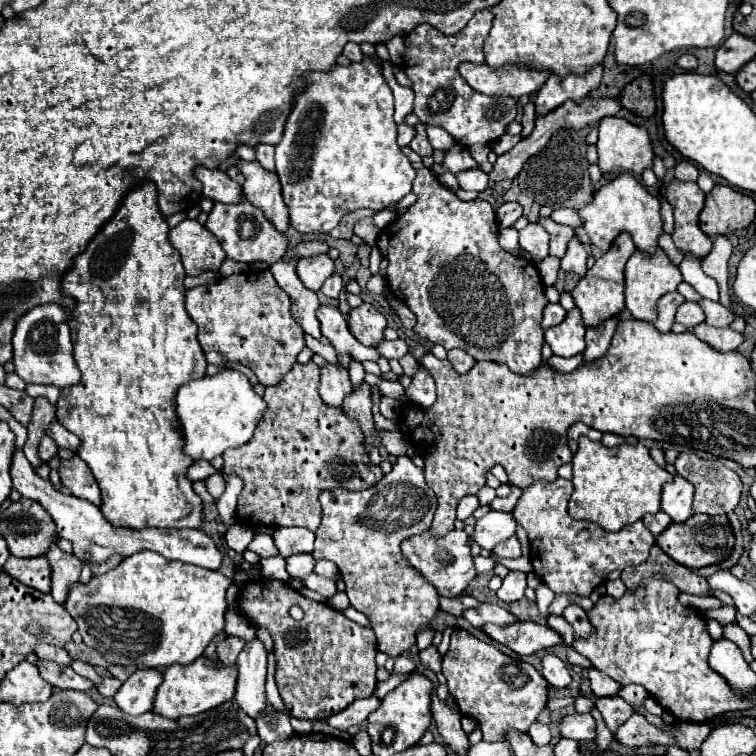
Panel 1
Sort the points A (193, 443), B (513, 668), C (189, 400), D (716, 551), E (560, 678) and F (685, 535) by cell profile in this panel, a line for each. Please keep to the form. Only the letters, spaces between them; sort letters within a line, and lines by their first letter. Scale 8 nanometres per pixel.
A C
B
D F
E

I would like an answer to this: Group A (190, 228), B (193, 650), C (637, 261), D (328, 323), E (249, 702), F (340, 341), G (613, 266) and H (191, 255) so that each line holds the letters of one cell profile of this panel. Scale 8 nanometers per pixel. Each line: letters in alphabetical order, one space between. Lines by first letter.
A H
B
C
D F
E
G

